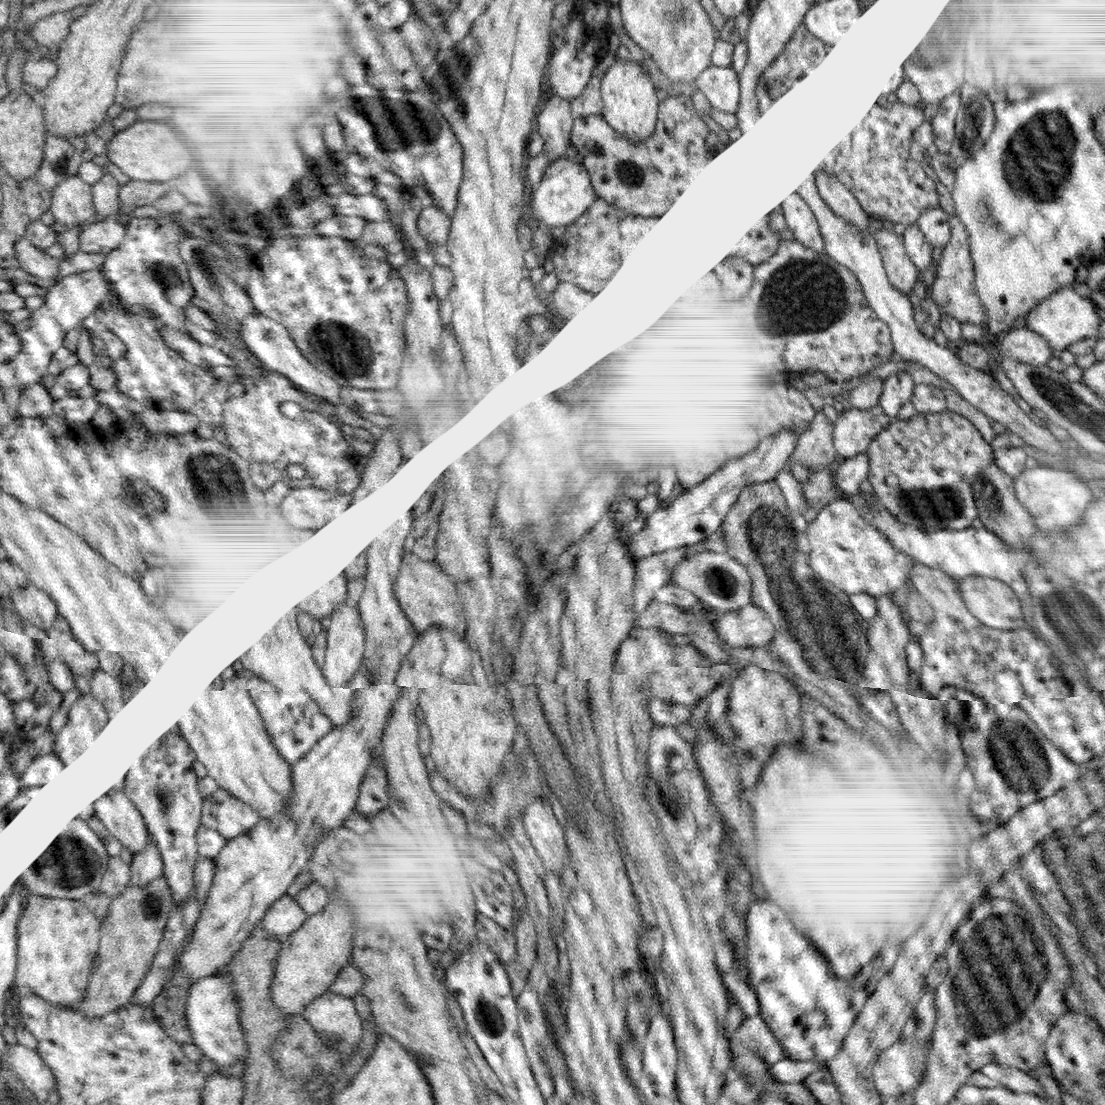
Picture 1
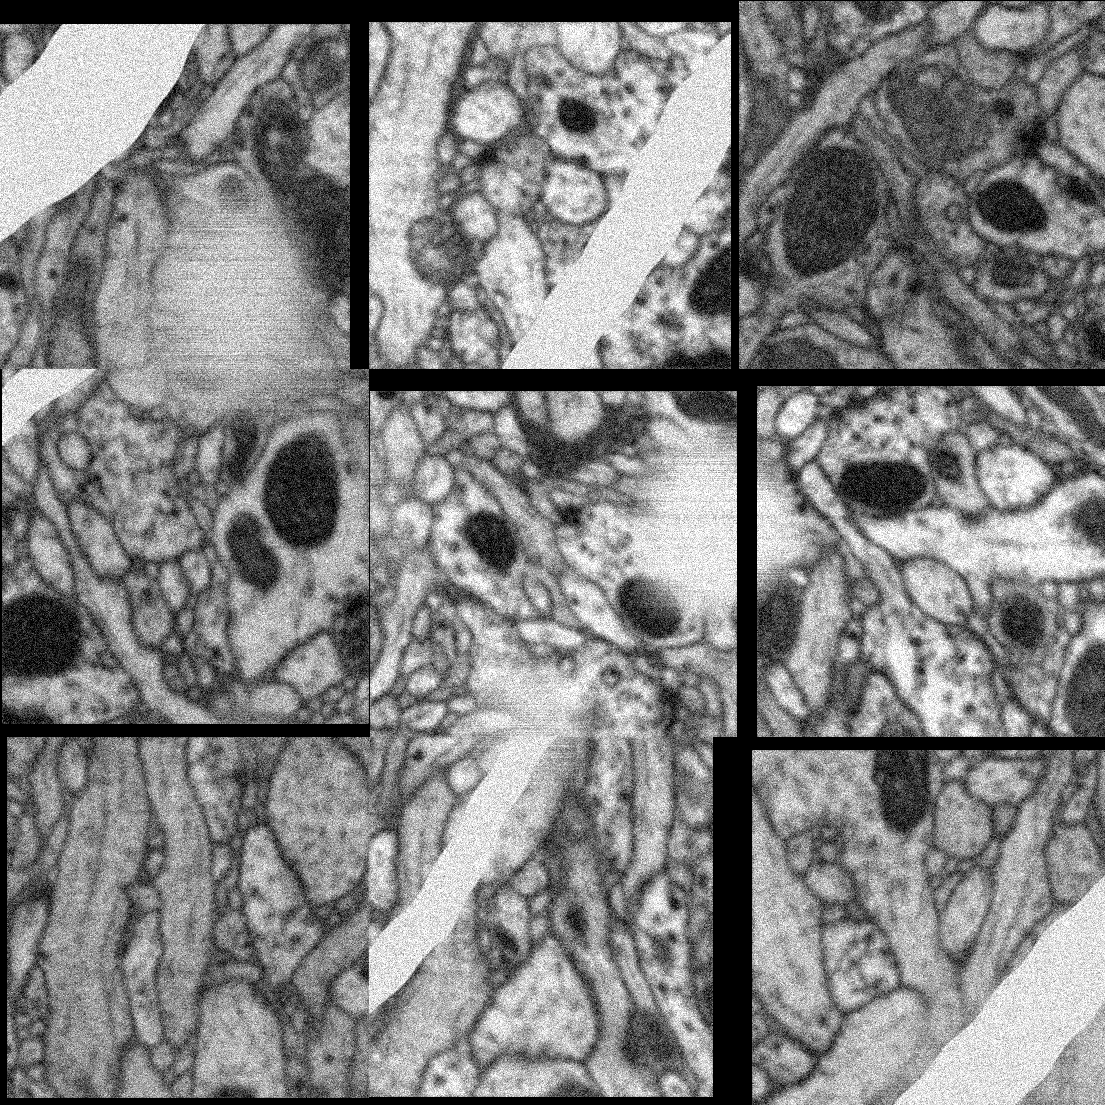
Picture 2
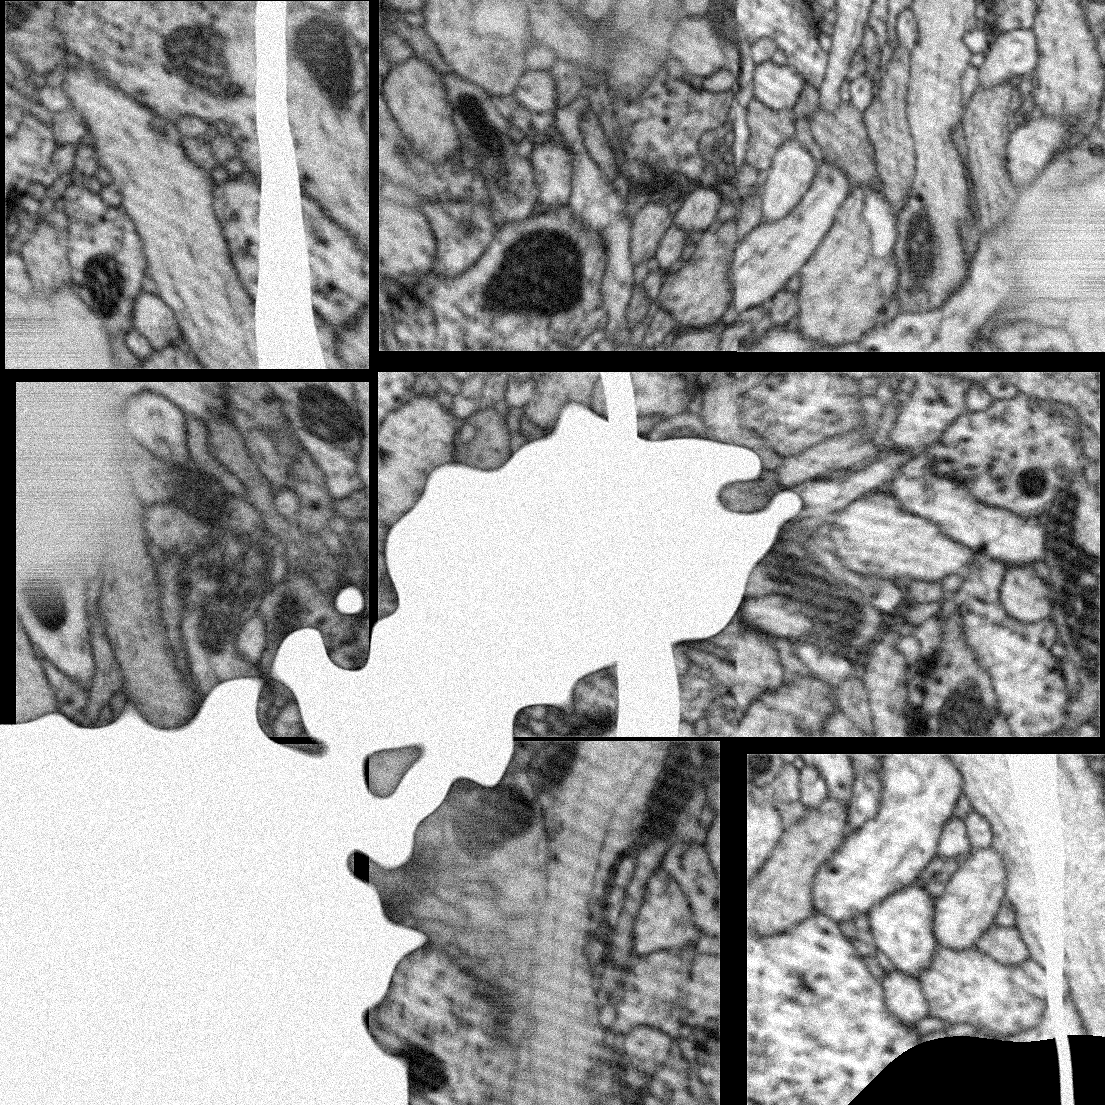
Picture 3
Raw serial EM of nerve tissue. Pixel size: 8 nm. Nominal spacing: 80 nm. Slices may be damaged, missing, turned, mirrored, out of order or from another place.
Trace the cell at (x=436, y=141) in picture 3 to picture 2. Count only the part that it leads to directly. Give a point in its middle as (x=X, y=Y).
(x=588, y=33)

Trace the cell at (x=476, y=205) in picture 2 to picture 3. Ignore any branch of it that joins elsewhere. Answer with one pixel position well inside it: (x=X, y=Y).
(x=647, y=1047)

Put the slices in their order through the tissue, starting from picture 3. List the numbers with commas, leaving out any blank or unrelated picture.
3, 1, 2

